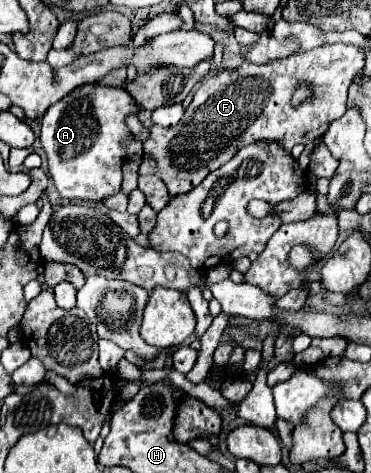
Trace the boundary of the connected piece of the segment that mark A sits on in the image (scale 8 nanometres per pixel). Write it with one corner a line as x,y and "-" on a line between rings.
83,84
49,106
41,120
41,146
49,158
49,172
62,198
102,197
121,190
121,166
127,160
123,140
131,136
125,124
129,114
139,114
137,100
123,88

